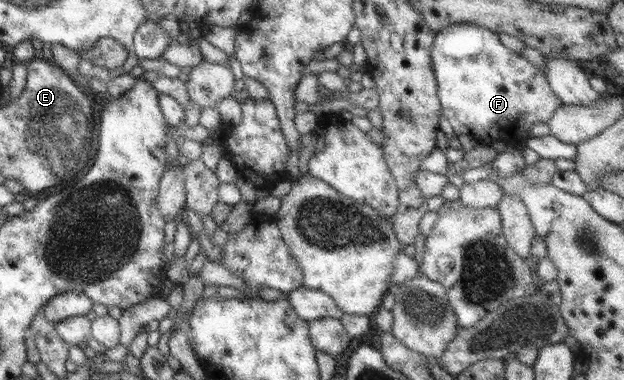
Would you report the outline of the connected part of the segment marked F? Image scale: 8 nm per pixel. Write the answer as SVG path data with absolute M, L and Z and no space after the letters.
M460 23L460 24L453 24L450 25L449 27L446 27L444 29L441 29L440 31L437 32L432 49L431 49L431 58L432 58L432 65L434 68L434 73L435 73L435 78L437 81L437 94L442 106L442 114L448 121L451 123L455 133L459 136L460 134L464 133L464 135L471 135L474 139L477 140L478 144L484 144L488 143L491 144L492 142L496 141L502 141L505 142L506 144L509 145L514 145L517 147L521 147L523 143L529 138L528 133L530 133L530 129L532 129L532 126L535 123L548 123L549 119L552 117L552 114L558 109L563 104L563 101L551 90L550 84L548 83L548 80L546 79L545 72L543 68L540 66L540 64L535 64L531 61L528 61L527 59L524 59L518 52L515 52L513 49L508 49L501 41L500 38L498 37L498 33L495 31L492 31L491 29L486 29L484 27L480 27L478 25L474 24L468 24L468 23Z

